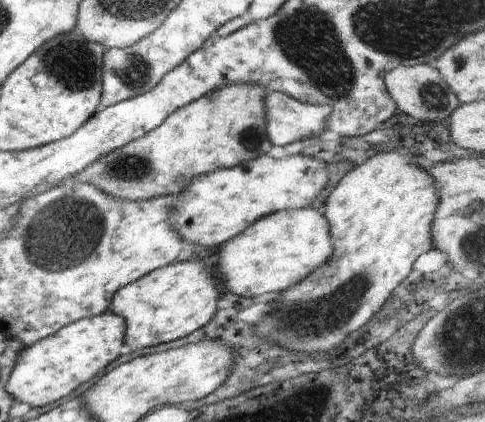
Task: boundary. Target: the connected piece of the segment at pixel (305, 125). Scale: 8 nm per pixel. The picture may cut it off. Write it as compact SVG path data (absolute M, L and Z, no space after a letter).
M280 91L265 96L266 130L273 145L316 139L327 128L331 107L300 102Z

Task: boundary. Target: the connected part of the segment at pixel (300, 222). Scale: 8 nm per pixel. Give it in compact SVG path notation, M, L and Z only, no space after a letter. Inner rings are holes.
M302 207L273 212L249 224L239 235L222 243L215 254L219 285L240 299L279 292L300 282L333 255L333 244L322 211Z

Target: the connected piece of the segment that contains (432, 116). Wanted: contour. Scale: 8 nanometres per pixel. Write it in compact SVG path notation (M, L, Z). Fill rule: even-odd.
M419 64L408 66L398 65L384 77L384 82L390 96L396 103L398 112L404 112L422 120L422 122L446 122L452 111L458 108L461 102L446 84L437 68L429 64Z

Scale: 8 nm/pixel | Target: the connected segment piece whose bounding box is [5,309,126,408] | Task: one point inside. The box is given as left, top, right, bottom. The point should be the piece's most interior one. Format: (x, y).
(48, 370)

